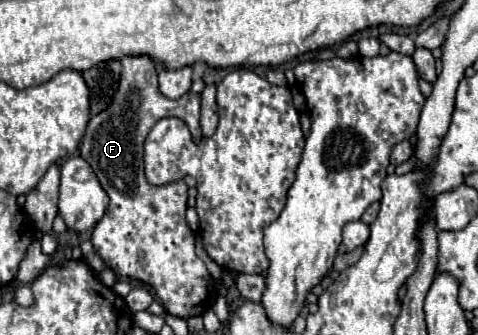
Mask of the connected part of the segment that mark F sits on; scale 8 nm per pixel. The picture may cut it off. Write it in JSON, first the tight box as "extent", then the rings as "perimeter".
{"extent":[79,56,217,318],"perimeter":[[[125,56],[121,66],[121,82],[111,106],[89,120],[79,148],[81,158],[93,168],[111,200],[105,216],[91,234],[91,242],[117,276],[147,282],[169,314],[179,318],[201,316],[211,310],[217,292],[215,280],[195,254],[195,238],[185,222],[187,184],[173,182],[167,186],[151,186],[143,174],[143,142],[157,120],[167,116],[181,118],[193,138],[199,140],[201,98],[191,92],[179,100],[165,98],[157,86],[157,66],[147,56]]]}

